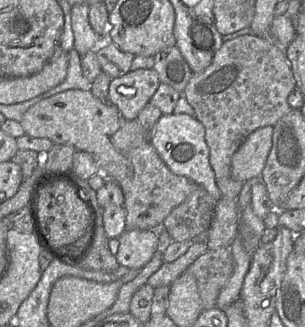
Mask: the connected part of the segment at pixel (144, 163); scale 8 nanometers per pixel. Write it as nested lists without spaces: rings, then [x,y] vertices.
[[[70,89],[43,99],[25,112],[20,124],[25,134],[29,136],[47,138],[54,144],[68,144],[74,146],[76,150],[90,153],[98,163],[100,172],[108,180],[115,181],[123,191],[126,230],[161,228],[169,213],[198,186],[188,178],[174,174],[167,167],[137,119],[124,118],[116,106],[103,104],[91,91]]]

